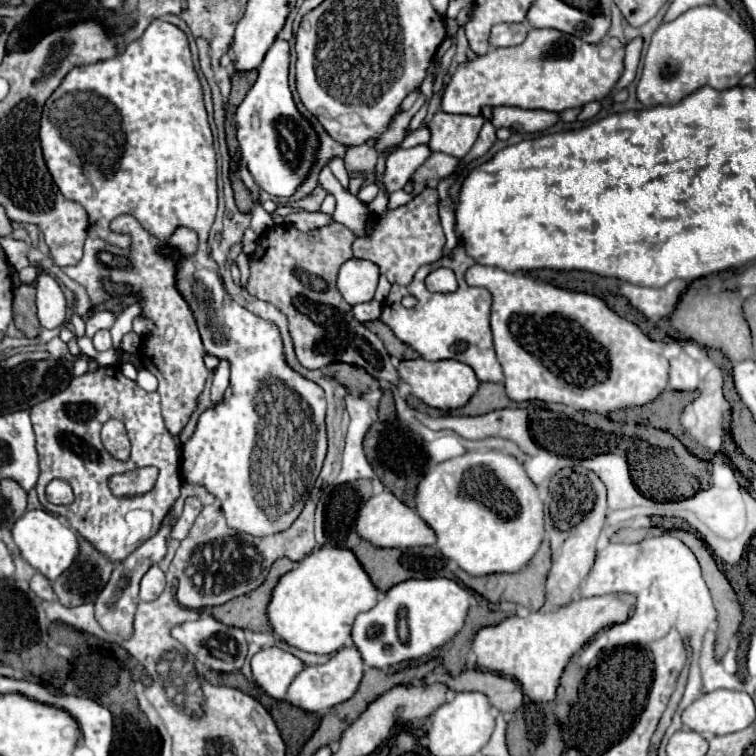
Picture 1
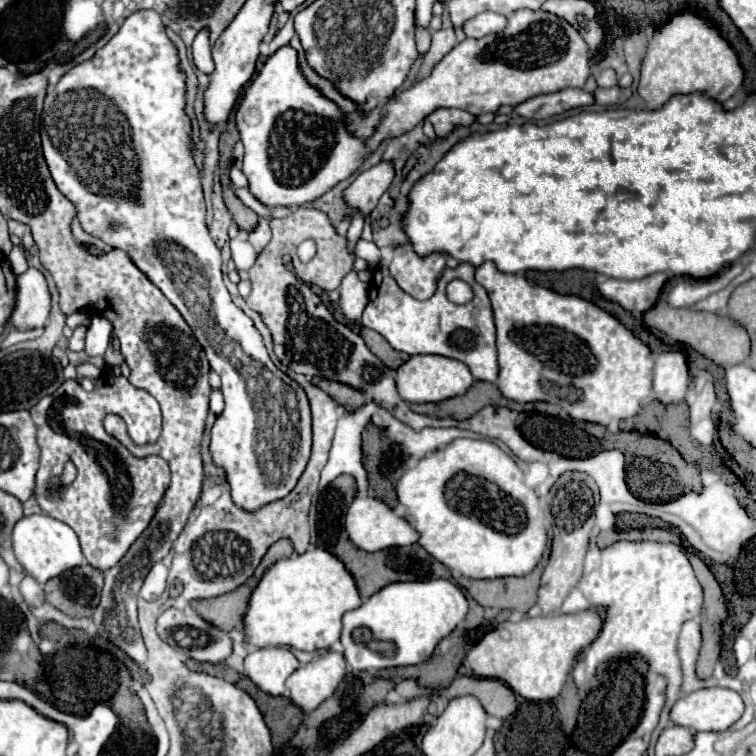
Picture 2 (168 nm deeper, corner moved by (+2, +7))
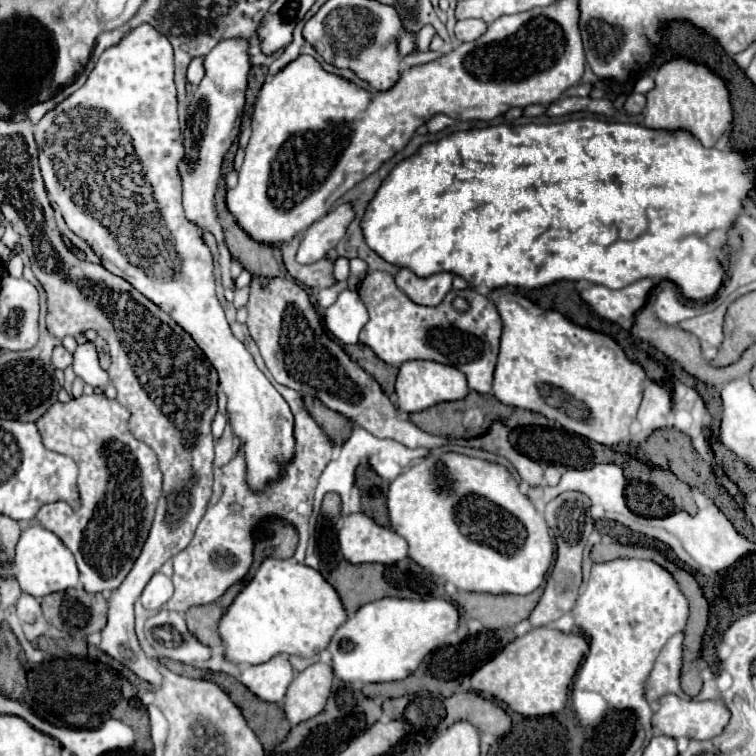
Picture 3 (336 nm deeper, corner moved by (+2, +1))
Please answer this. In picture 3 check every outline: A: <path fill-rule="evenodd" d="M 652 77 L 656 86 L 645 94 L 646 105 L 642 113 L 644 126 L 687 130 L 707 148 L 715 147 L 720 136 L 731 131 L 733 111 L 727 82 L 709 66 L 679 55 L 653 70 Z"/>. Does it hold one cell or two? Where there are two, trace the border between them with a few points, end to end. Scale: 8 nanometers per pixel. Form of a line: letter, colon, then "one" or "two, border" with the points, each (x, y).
A: one

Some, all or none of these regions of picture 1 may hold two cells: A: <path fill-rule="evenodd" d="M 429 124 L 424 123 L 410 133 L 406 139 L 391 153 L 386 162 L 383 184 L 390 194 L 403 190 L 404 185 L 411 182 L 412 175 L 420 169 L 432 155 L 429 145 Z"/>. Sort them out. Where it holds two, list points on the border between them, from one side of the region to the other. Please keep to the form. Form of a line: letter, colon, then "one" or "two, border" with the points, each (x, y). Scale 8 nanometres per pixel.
A: two, border (426, 144), (416, 144), (407, 148), (397, 149)

